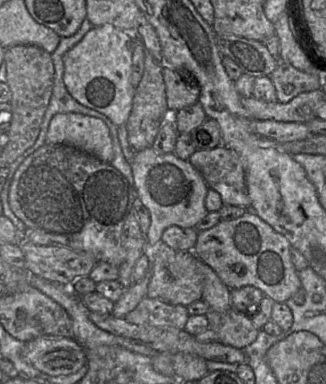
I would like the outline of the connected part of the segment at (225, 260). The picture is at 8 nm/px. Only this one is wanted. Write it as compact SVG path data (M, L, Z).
M252 210L232 220L221 220L210 229L200 231L194 254L209 265L229 289L254 286L266 297L284 303L301 288L301 282L291 259L291 245L280 233Z

